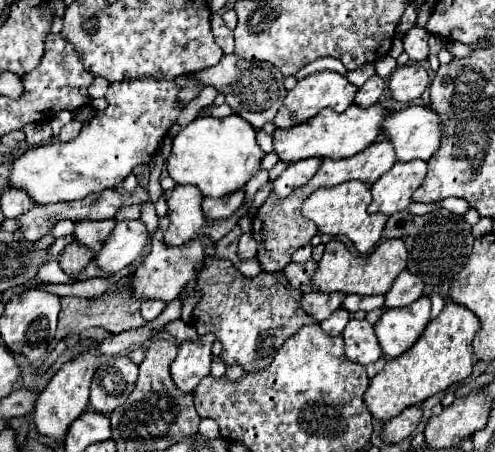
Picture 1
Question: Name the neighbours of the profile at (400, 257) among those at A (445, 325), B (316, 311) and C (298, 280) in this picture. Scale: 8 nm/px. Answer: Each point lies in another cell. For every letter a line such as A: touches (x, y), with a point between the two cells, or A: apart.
A: apart
B: touches (330, 292)
C: touches (312, 277)

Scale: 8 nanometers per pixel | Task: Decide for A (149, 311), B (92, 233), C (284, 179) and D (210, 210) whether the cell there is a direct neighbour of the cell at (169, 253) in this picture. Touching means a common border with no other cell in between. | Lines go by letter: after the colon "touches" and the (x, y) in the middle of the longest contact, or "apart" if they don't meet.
A: touches (155, 298)
B: apart
C: apart
D: apart

